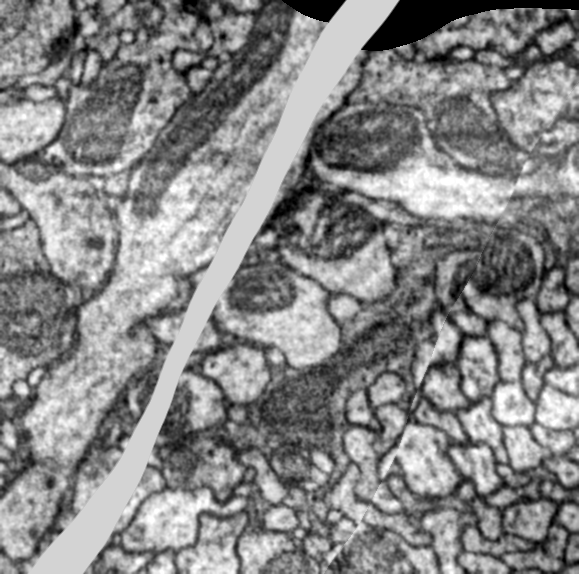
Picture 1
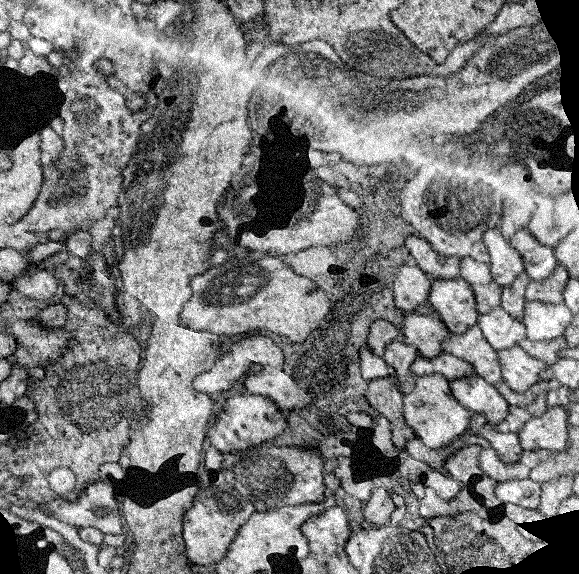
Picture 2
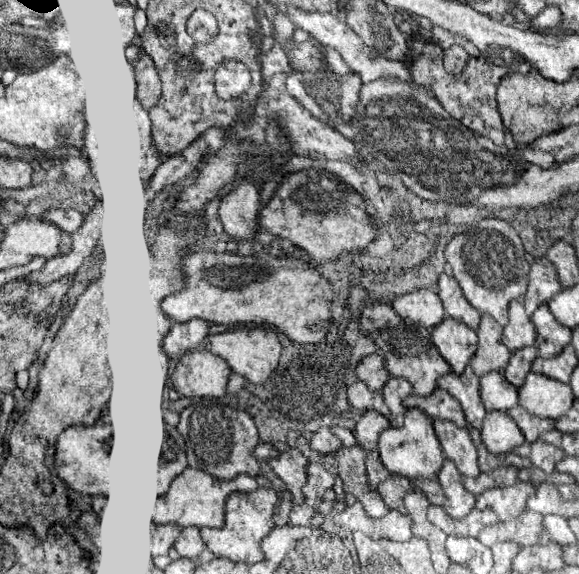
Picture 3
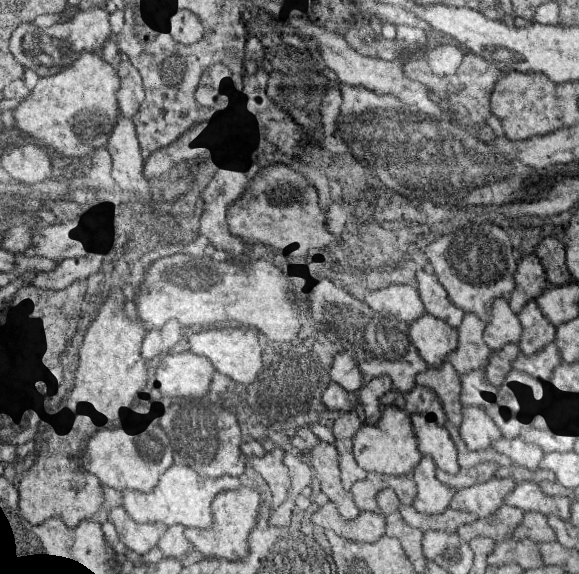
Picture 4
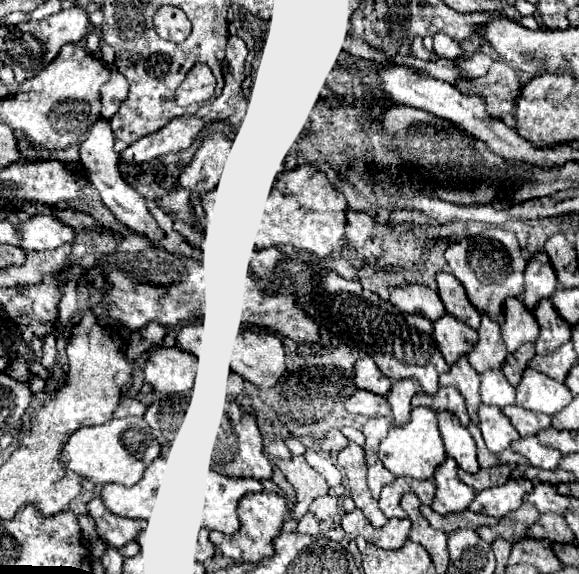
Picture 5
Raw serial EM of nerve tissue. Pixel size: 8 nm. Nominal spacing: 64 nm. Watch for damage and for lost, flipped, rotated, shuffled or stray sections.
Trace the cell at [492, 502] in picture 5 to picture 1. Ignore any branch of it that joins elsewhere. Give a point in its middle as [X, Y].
[529, 522]

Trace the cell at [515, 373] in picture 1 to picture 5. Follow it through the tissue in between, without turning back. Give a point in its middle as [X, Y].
[491, 353]

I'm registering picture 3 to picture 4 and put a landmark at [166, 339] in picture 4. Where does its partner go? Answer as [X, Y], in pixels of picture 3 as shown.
[185, 338]

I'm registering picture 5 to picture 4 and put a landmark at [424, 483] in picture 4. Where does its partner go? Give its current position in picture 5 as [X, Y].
[449, 488]

